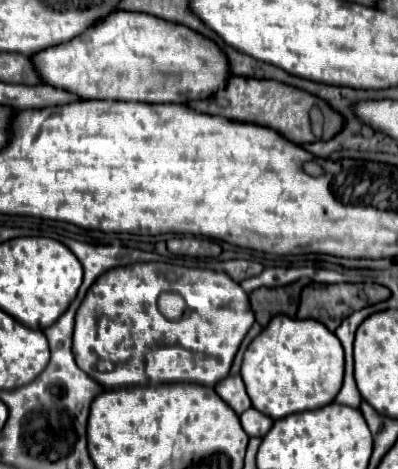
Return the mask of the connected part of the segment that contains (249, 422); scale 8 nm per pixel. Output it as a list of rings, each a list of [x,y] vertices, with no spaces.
[[[250,408],[248,412],[244,412],[240,416],[240,420],[242,420],[242,428],[246,430],[246,434],[248,436],[258,436],[258,438],[262,438],[272,428],[272,424],[274,424],[272,418],[264,416],[262,412],[258,412],[254,408]]]

